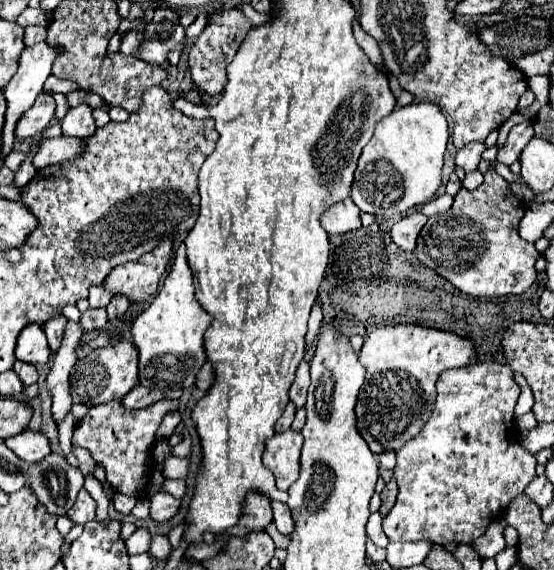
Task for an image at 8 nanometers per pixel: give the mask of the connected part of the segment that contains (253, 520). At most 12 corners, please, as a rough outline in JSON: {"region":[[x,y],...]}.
{"region":[[247,494],[231,536],[259,532],[273,522],[269,498]]}

